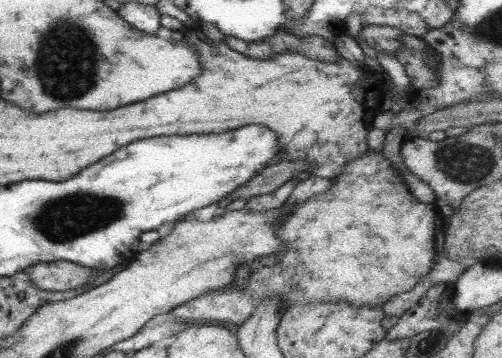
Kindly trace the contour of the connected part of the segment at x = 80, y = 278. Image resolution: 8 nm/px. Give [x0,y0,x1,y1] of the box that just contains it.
[23,260,91,291]

